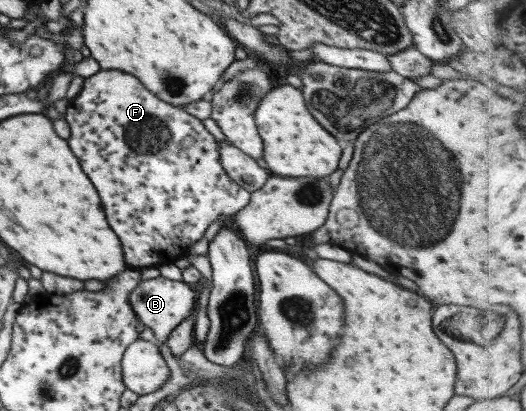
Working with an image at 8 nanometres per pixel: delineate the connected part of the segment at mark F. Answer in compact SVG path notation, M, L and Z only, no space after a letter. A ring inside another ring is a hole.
M110 69L100 70L90 77L83 78L81 90L78 94L68 101L65 109L64 120L68 124L70 136L68 147L72 149L72 153L78 157L82 171L88 175L88 179L92 181L92 185L99 195L101 206L106 213L106 221L110 225L110 229L116 233L116 237L120 239L120 247L124 261L130 268L142 269L143 267L155 267L160 265L173 264L176 259L183 259L187 253L188 247L203 236L206 227L212 223L218 215L224 215L225 221L229 220L233 214L238 213L250 199L250 192L238 187L222 169L219 164L219 155L217 152L217 144L212 135L202 126L200 120L195 119L192 115L188 115L181 107L174 107L172 104L164 103L152 93L148 93L133 75L128 75L123 71Z

